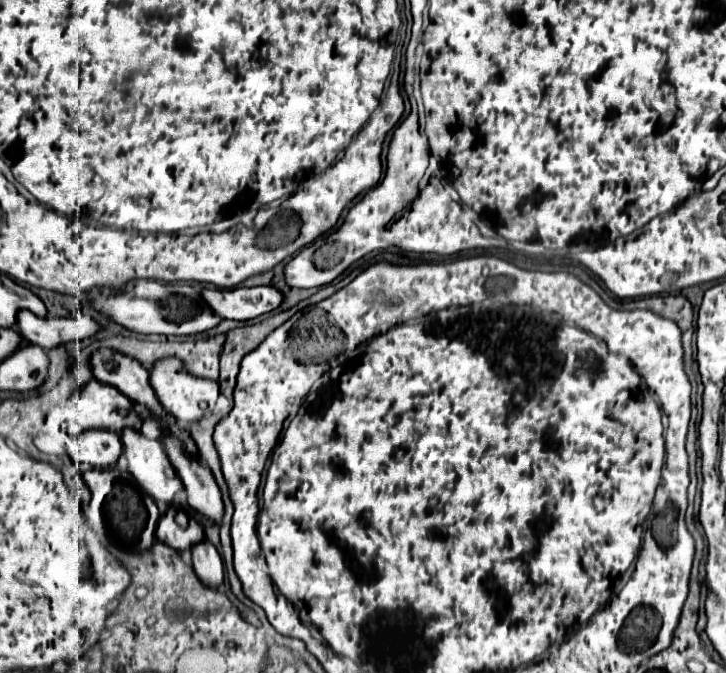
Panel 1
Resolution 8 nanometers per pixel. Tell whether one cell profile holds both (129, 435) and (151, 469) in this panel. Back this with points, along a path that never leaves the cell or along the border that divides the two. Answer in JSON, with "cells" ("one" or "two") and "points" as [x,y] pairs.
{"cells":"one","points":[[146,469]]}

